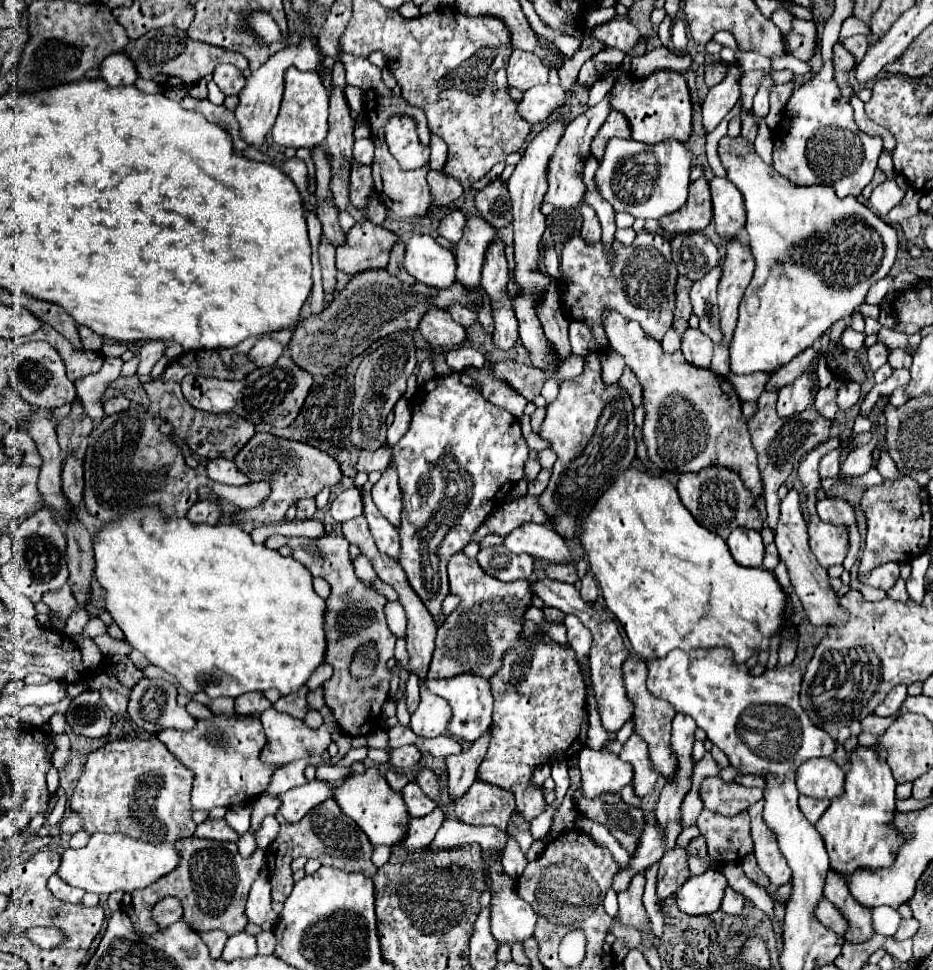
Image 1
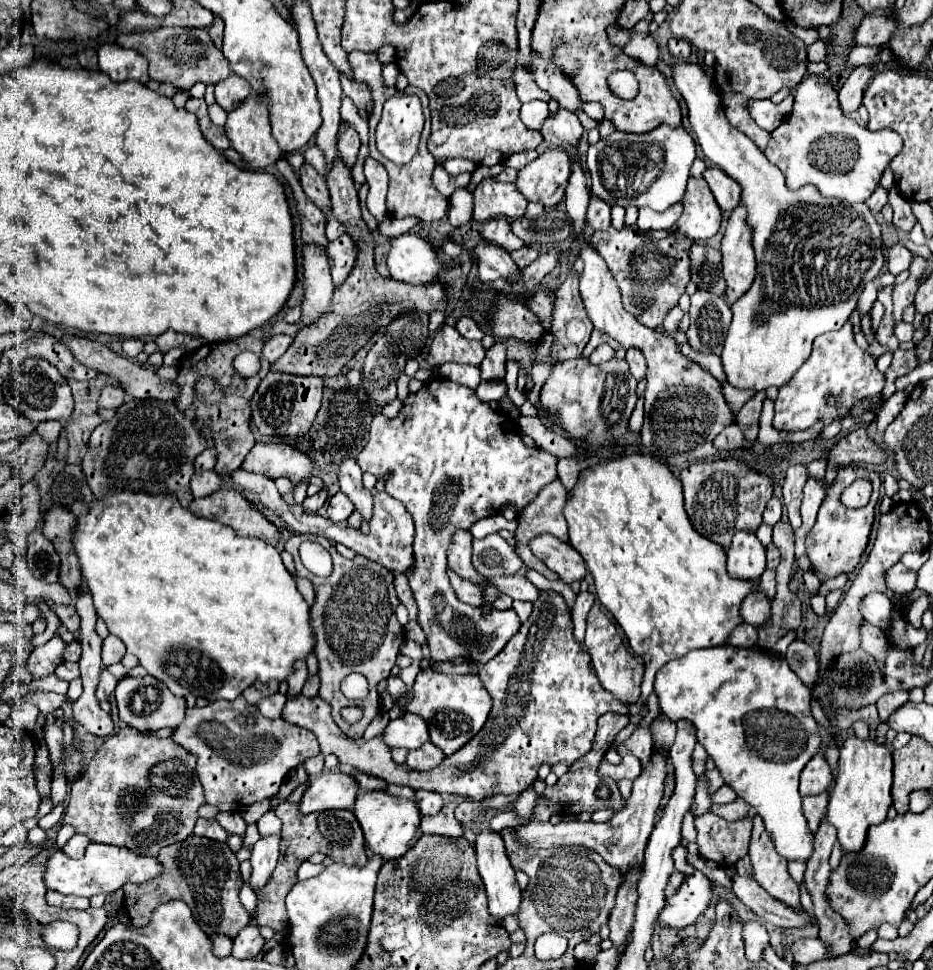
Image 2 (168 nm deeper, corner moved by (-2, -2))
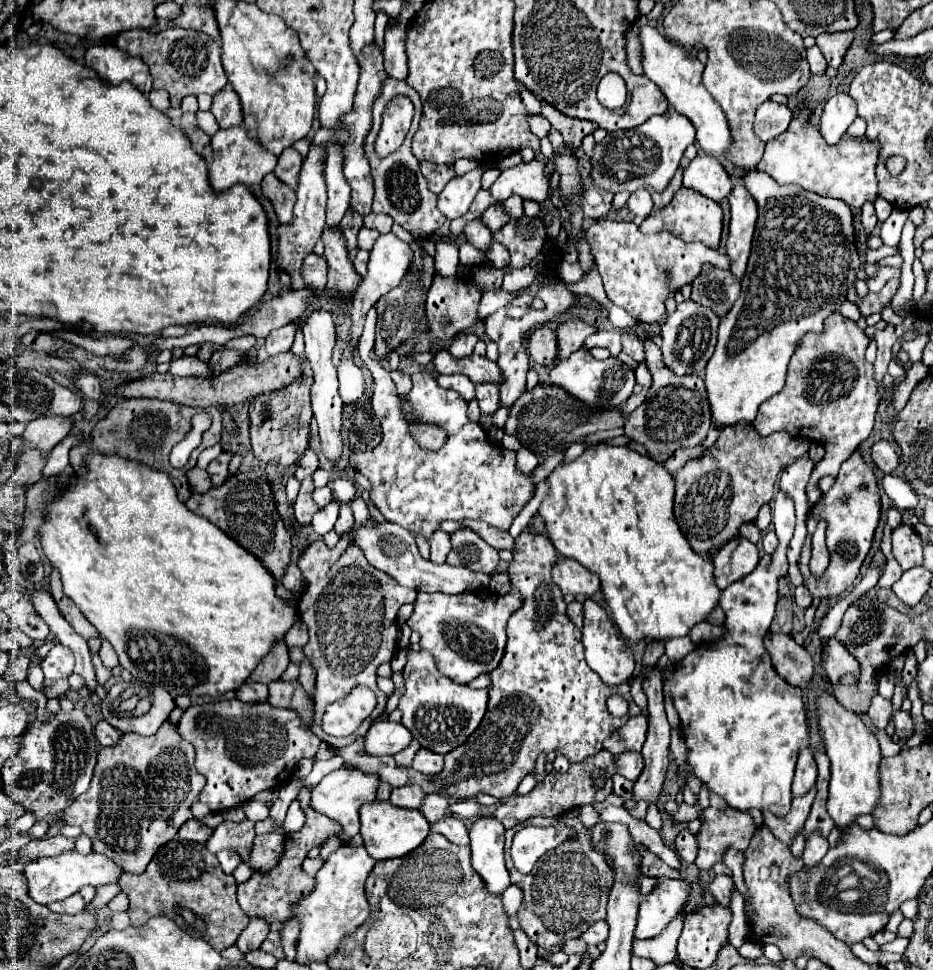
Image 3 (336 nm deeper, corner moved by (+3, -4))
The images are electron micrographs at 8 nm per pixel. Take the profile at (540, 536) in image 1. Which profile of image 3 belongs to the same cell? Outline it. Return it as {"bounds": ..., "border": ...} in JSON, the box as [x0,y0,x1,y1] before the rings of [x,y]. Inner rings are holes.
{"bounds":[552,555,600,597],"border":[[[562,555],[556,559],[552,567],[552,579],[564,593],[582,593],[584,597],[592,597],[600,591],[600,579],[594,573],[582,567],[576,559],[568,559]]]}

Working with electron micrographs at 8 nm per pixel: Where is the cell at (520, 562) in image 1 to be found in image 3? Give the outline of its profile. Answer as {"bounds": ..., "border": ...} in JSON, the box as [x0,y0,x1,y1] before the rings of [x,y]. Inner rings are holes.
{"bounds":[448,529,500,573],"border":[[[460,529],[452,533],[452,551],[448,555],[448,565],[464,565],[480,573],[496,573],[500,557],[494,547],[490,547],[472,529]]]}

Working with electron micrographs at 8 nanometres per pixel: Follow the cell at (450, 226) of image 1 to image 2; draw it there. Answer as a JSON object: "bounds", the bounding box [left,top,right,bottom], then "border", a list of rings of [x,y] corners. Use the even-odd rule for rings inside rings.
{"bounds":[449,187,473,227],"border":[[[467,187],[457,189],[451,199],[449,199],[449,223],[453,227],[463,227],[465,223],[471,221],[471,213],[473,213],[473,193]]]}

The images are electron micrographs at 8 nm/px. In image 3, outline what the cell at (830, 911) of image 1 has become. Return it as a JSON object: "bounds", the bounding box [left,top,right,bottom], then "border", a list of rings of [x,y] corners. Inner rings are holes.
{"bounds":[708,875,732,907],"border":[[[716,875],[716,879],[708,885],[708,891],[714,895],[714,899],[728,907],[730,905],[730,897],[732,897],[732,877],[726,877],[726,875]]]}

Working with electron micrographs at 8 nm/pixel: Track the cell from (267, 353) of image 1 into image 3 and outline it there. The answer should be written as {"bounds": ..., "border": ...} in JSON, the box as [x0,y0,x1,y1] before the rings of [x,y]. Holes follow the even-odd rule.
{"bounds":[266,323,294,355],"border":[[[290,323],[286,327],[270,331],[270,335],[266,337],[266,351],[268,351],[268,355],[278,355],[278,353],[290,351],[292,341],[294,341],[294,325]]]}

